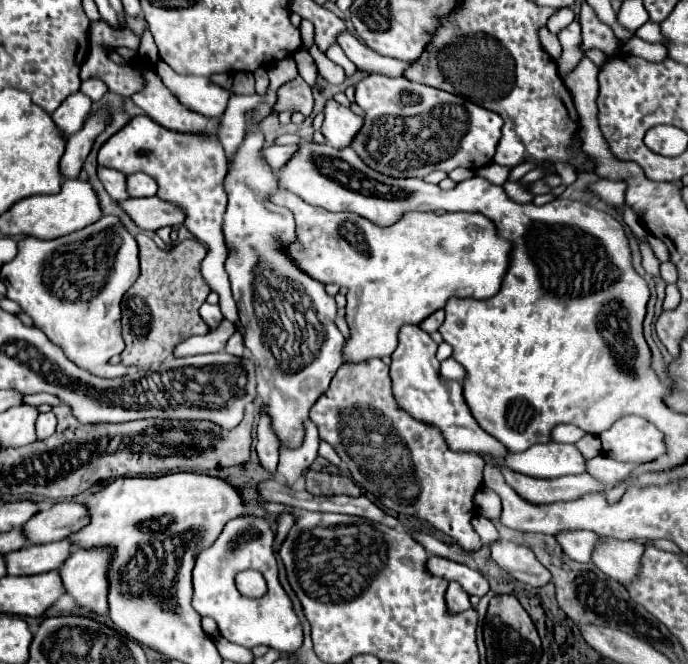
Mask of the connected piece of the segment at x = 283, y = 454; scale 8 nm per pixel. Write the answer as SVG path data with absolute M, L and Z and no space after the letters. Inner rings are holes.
M307 421L303 445L299 449L279 449L279 467L277 467L279 479L287 487L293 487L301 477L303 469L311 467L311 463L317 459L317 451L319 451L319 435L315 425Z

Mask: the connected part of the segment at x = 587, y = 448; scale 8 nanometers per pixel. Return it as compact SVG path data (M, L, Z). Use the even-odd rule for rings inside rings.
M585 435L581 441L575 443L575 447L581 451L585 461L589 461L601 453L601 441L597 435Z

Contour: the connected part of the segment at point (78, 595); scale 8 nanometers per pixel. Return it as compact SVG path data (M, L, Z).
M111 549L73 551L59 567L59 575L75 603L93 615L107 613L107 565Z

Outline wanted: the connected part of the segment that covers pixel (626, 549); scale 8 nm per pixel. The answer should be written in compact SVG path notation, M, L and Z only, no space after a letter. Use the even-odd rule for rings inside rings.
M605 537L593 553L593 563L619 581L623 587L631 585L639 577L639 563L643 559L645 545L639 541L617 541Z

